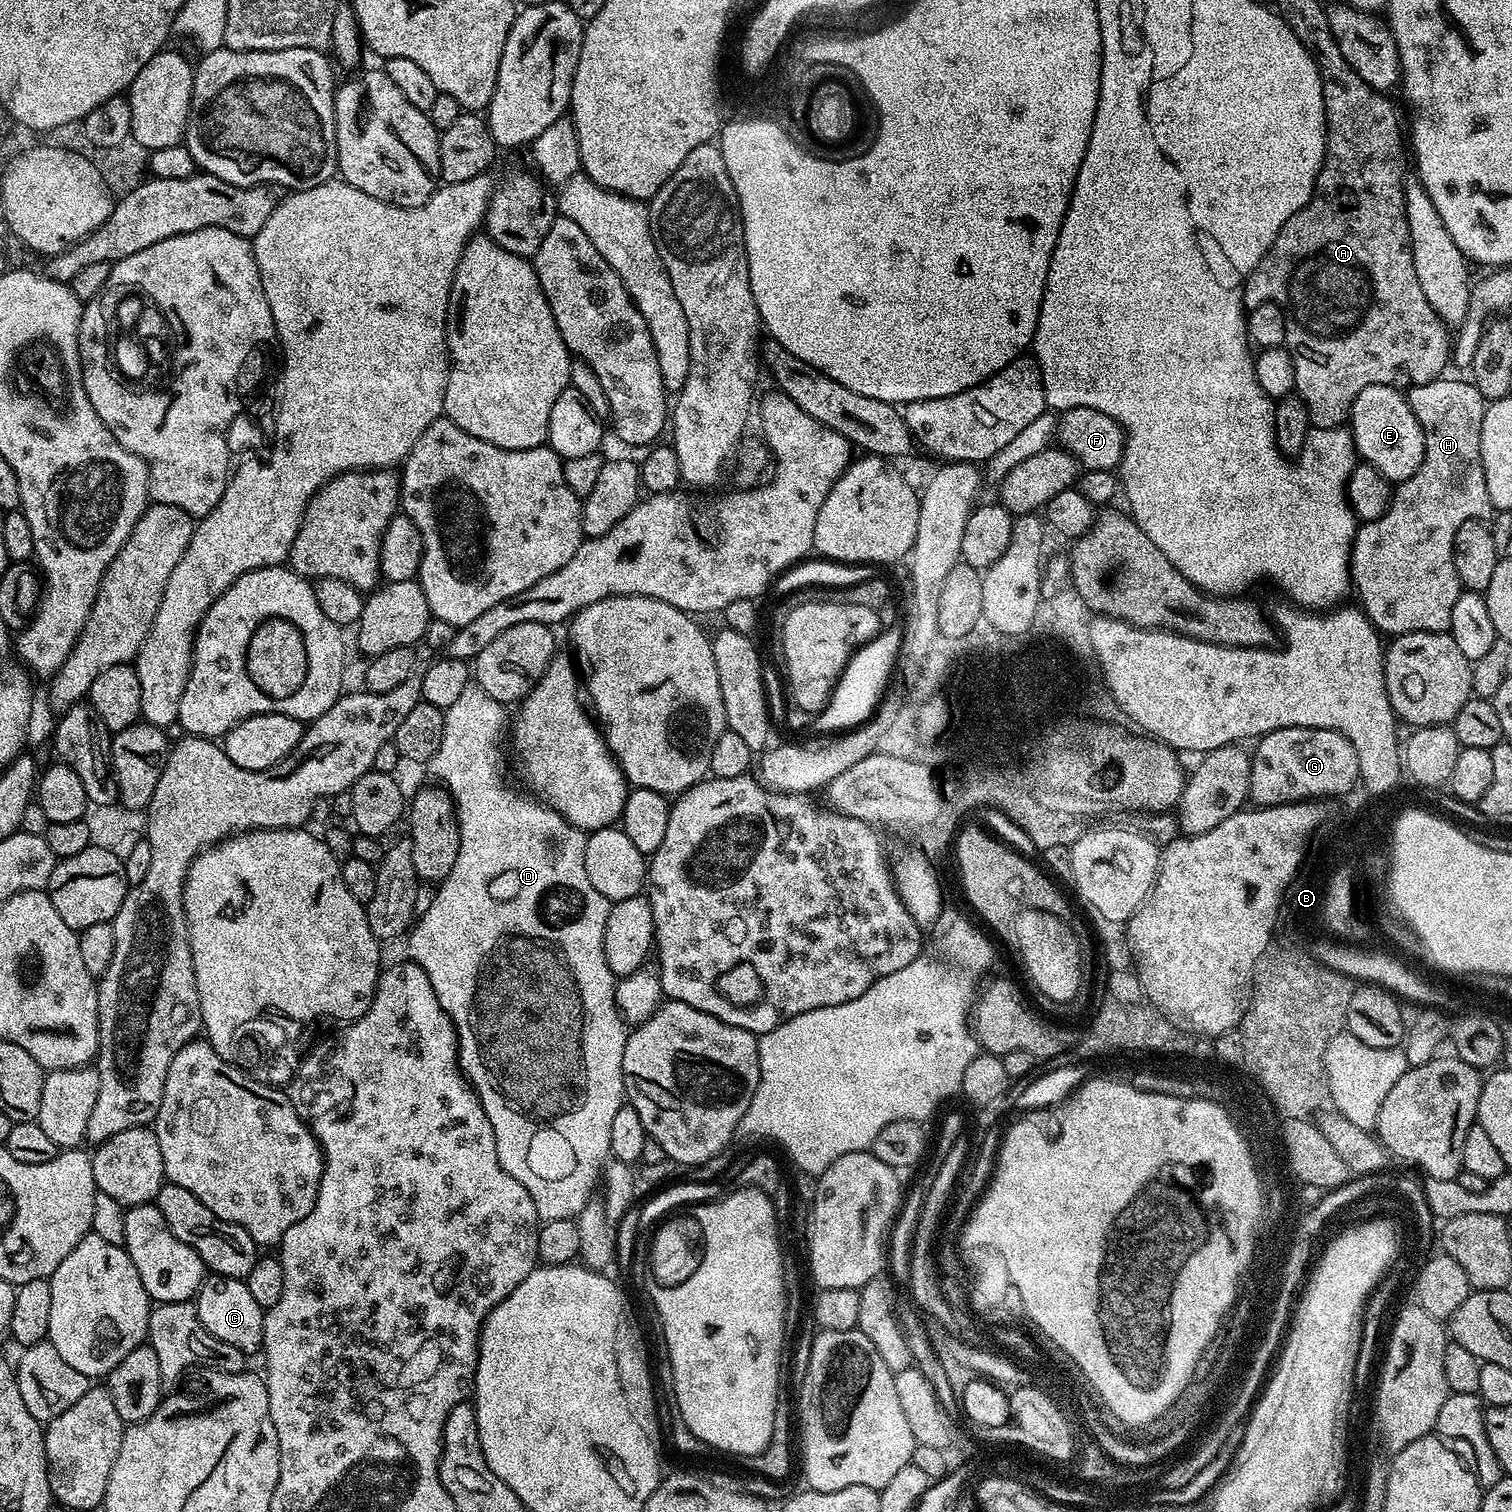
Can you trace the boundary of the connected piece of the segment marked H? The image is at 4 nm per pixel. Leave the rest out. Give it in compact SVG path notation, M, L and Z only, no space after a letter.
M1441 378L1439 380L1431 380L1430 382L1426 382L1425 384L1414 384L1411 385L1407 389L1406 395L1408 397L1408 405L1410 406L1410 410L1414 410L1414 418L1418 418L1418 422L1422 426L1422 430L1424 431L1424 457L1422 458L1422 466L1418 466L1418 470L1414 470L1414 474L1410 478L1406 478L1405 480L1399 481L1395 485L1392 500L1388 503L1388 509L1386 510L1386 514L1382 514L1382 518L1378 518L1377 520L1366 520L1363 521L1356 529L1356 537L1354 538L1354 542L1352 543L1352 562L1350 565L1350 584L1354 589L1354 596L1356 592L1356 596L1360 601L1358 601L1359 607L1362 609L1365 616L1367 616L1368 621L1372 623L1377 630L1381 633L1386 634L1389 632L1389 637L1395 638L1397 636L1405 636L1406 634L1410 634L1411 632L1448 632L1452 627L1452 615L1454 614L1454 602L1458 602L1458 598L1460 597L1460 593L1462 591L1460 587L1460 579L1458 578L1458 574L1454 570L1454 554L1452 551L1454 550L1454 534L1458 534L1458 526L1462 526L1462 522L1466 522L1467 520L1483 520L1487 521L1489 517L1493 515L1494 509L1492 507L1492 503L1490 502L1490 493L1486 490L1486 474L1482 470L1482 418L1484 417L1484 410L1486 407L1486 401L1484 396L1474 385L1471 384L1467 379L1464 380L1448 380L1449 378Z

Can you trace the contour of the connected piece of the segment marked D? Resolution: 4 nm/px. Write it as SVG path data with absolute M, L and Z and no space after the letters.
M475 682L468 683L466 690L462 690L462 695L459 696L458 702L454 702L454 706L444 709L442 742L438 746L438 751L434 754L434 758L428 760L426 771L436 779L433 781L451 796L452 803L456 806L456 821L460 827L460 849L458 850L458 862L454 862L454 870L450 870L448 877L440 881L436 888L434 898L426 910L426 914L419 916L407 933L407 959L413 964L422 966L422 970L426 970L426 978L430 978L430 986L434 986L434 994L438 994L438 1002L442 1002L442 1010L446 1010L446 1014L452 1019L452 1025L456 1027L456 1038L458 1041L458 1051L460 1053L460 1071L464 1073L468 1083L471 1084L472 1089L475 1090L476 1096L482 1102L482 1110L486 1110L486 1118L490 1118L490 1126L494 1130L494 1142L496 1143L496 1149L498 1150L498 1162L502 1166L502 1170L506 1170L506 1174L510 1174L510 1178L514 1178L518 1182L522 1182L522 1186L526 1186L526 1194L530 1194L530 1198L534 1201L534 1210L538 1210L541 1221L570 1220L579 1217L580 1211L582 1211L582 1209L584 1209L593 1199L592 1191L595 1190L596 1183L600 1180L600 1171L603 1170L604 1163L609 1163L612 1155L612 1151L610 1150L610 1125L612 1119L614 1119L614 1113L626 1102L624 1075L622 1074L622 1058L624 1057L624 1047L628 1041L628 1032L626 1031L626 1021L624 1017L621 1016L620 1010L616 1006L616 986L618 980L617 977L613 976L612 971L610 970L610 966L606 960L606 950L604 949L606 918L610 914L612 904L602 894L598 894L598 890L594 888L594 882L590 882L590 878L586 874L586 842L588 841L588 836L585 835L581 829L573 826L561 812L554 811L549 804L545 804L539 799L533 798L531 795L528 795L528 797L523 796L520 792L515 792L515 790L504 781L504 776L500 773L500 759L504 756L503 750L500 749L500 743L503 742L504 736L506 740L504 712L506 712L505 705L500 704L494 698L490 698L490 694L486 694L486 690L482 690L480 685Z

